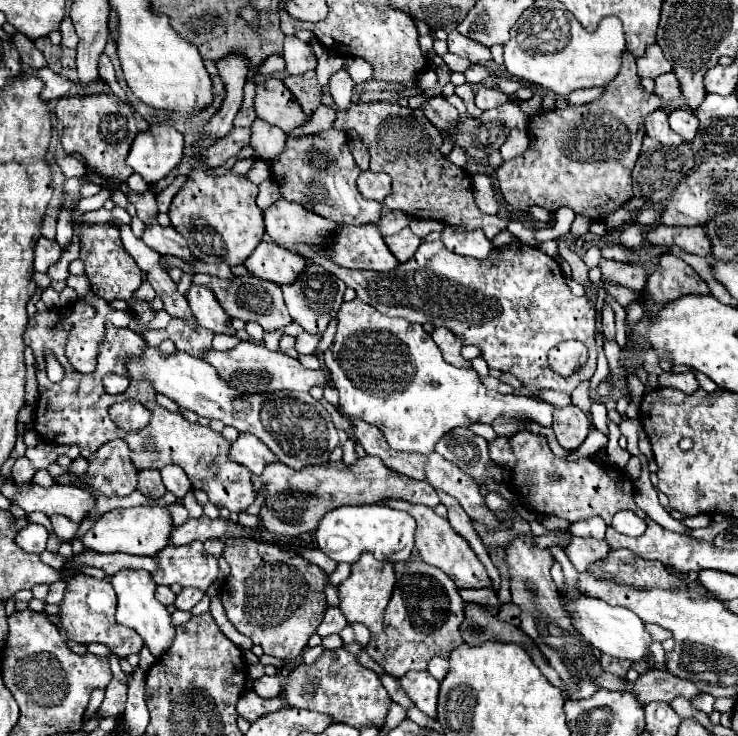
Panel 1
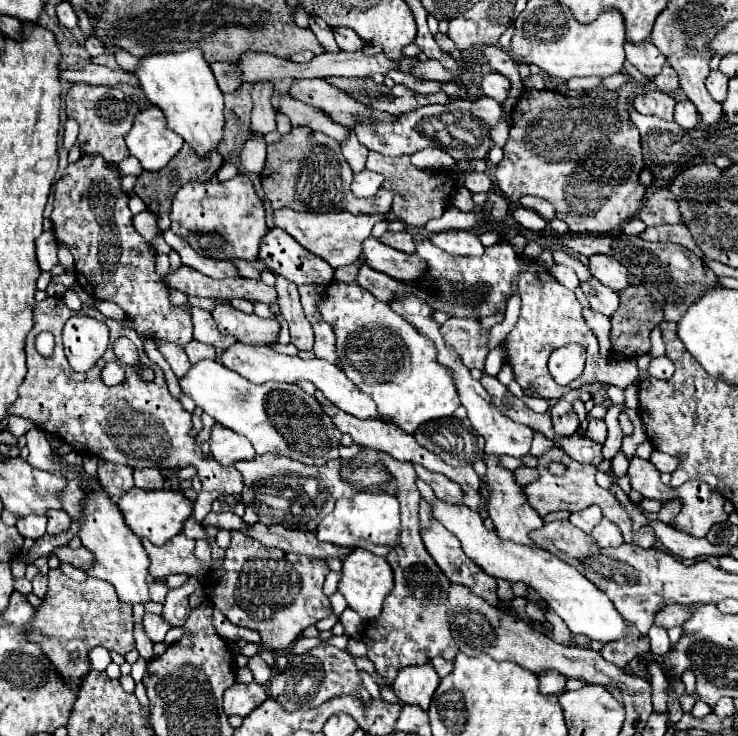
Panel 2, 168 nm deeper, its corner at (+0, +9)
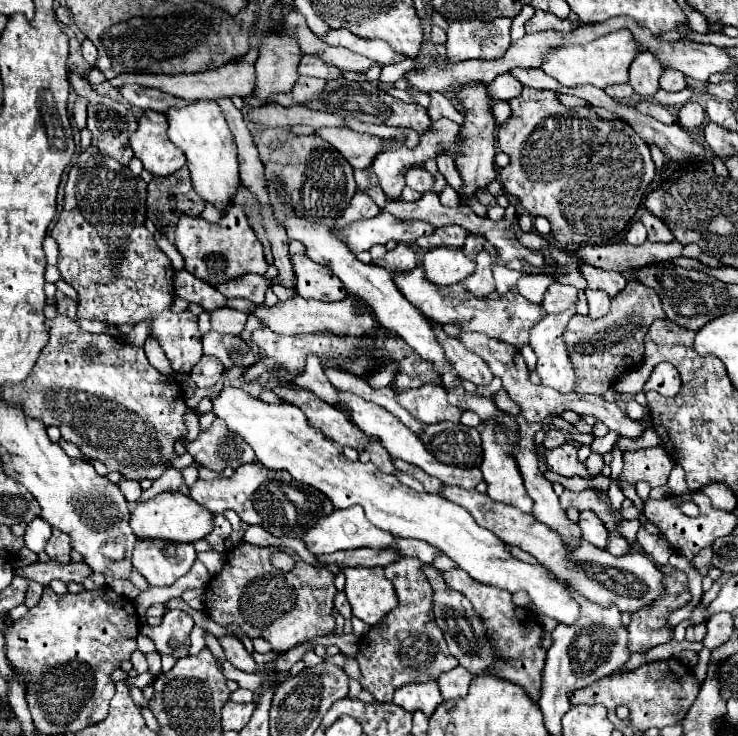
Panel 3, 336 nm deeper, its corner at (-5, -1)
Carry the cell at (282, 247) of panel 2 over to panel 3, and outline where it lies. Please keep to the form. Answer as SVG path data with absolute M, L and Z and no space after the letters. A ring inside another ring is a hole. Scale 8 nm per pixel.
M293 255L295 267L295 285L299 287L299 295L305 299L317 301L341 301L347 291L343 291L343 283L327 271L327 267L319 267L319 263L307 259L307 255Z

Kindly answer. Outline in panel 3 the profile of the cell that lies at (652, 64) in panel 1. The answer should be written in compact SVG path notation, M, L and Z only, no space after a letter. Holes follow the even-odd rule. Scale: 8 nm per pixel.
M645 51L635 57L629 67L629 83L633 85L635 93L643 97L651 97L659 89L659 77L663 73L663 65L655 59L653 53Z

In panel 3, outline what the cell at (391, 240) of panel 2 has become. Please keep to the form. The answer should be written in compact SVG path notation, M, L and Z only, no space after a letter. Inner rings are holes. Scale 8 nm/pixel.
M397 245L395 249L387 251L383 261L379 261L379 267L387 271L411 271L417 267L417 255L409 245Z

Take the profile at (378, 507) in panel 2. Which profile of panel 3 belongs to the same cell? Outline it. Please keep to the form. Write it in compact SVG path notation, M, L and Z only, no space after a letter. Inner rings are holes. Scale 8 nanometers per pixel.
M355 505L349 509L335 509L331 515L319 519L311 531L305 533L303 537L307 549L313 555L321 555L321 553L335 553L341 549L359 549L359 547L369 547L375 551L383 551L383 549L393 549L399 551L399 555L409 555L409 557L419 557L423 563L431 563L433 555L439 551L435 547L431 547L429 543L423 543L419 539L399 539L397 535L389 535L389 531L383 531L379 527L375 527L367 517L363 507Z

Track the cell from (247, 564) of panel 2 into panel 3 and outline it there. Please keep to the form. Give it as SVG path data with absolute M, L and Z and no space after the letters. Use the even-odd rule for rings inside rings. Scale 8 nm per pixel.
M247 541L227 551L223 571L205 587L205 613L219 625L239 625L251 639L263 637L273 645L275 653L285 653L303 641L335 633L335 575L325 567L307 565L295 551L285 547L277 547L277 551L291 555L295 567L293 571L275 569L271 565L273 551L275 547L257 547Z

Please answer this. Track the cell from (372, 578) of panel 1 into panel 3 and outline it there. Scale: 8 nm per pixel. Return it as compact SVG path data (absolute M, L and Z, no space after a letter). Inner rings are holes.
M349 567L343 569L343 573L347 577L345 595L353 609L353 617L367 625L375 625L397 607L393 583L383 575L383 567Z

